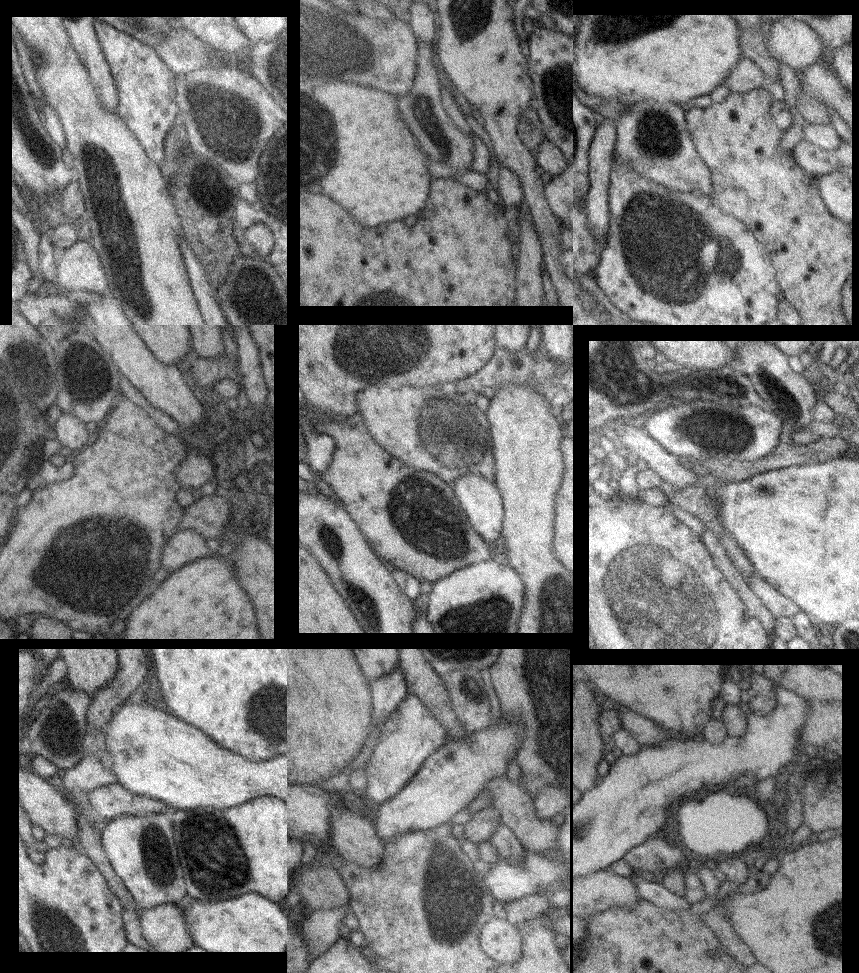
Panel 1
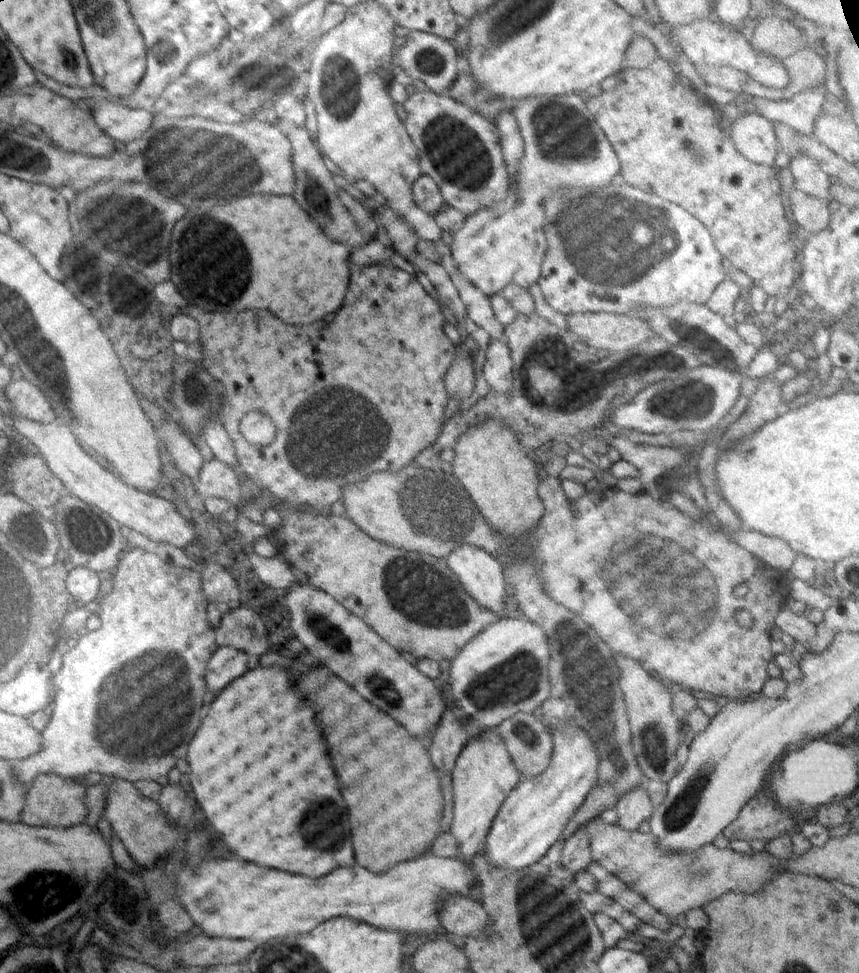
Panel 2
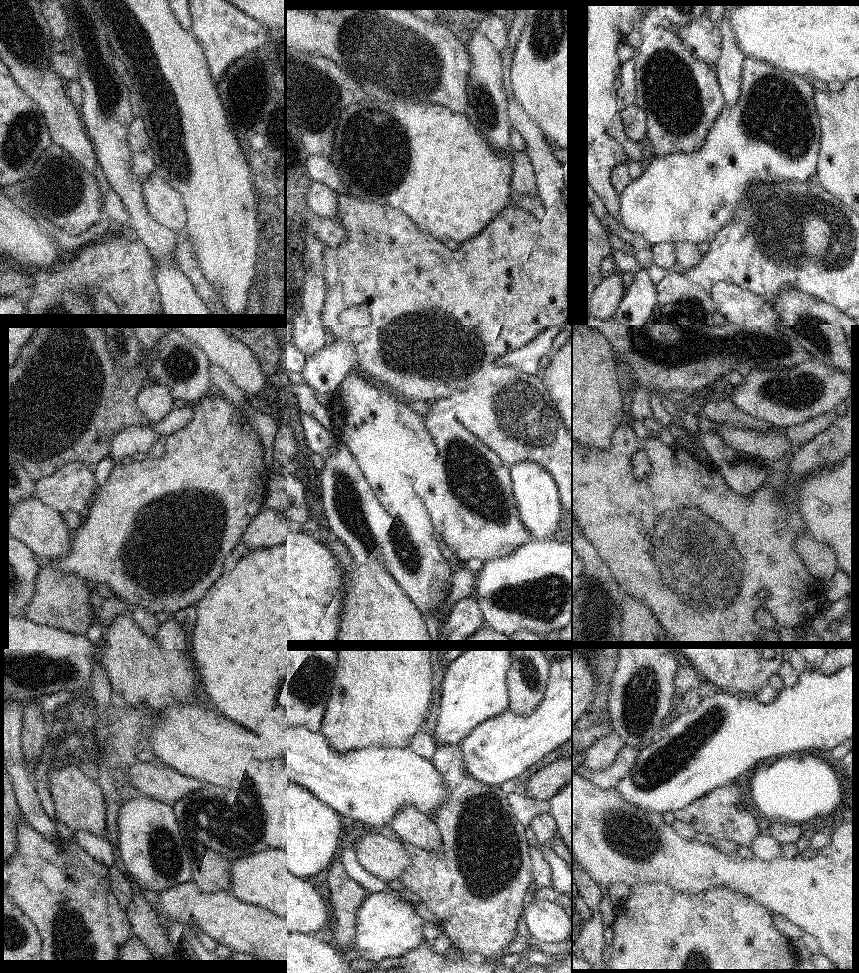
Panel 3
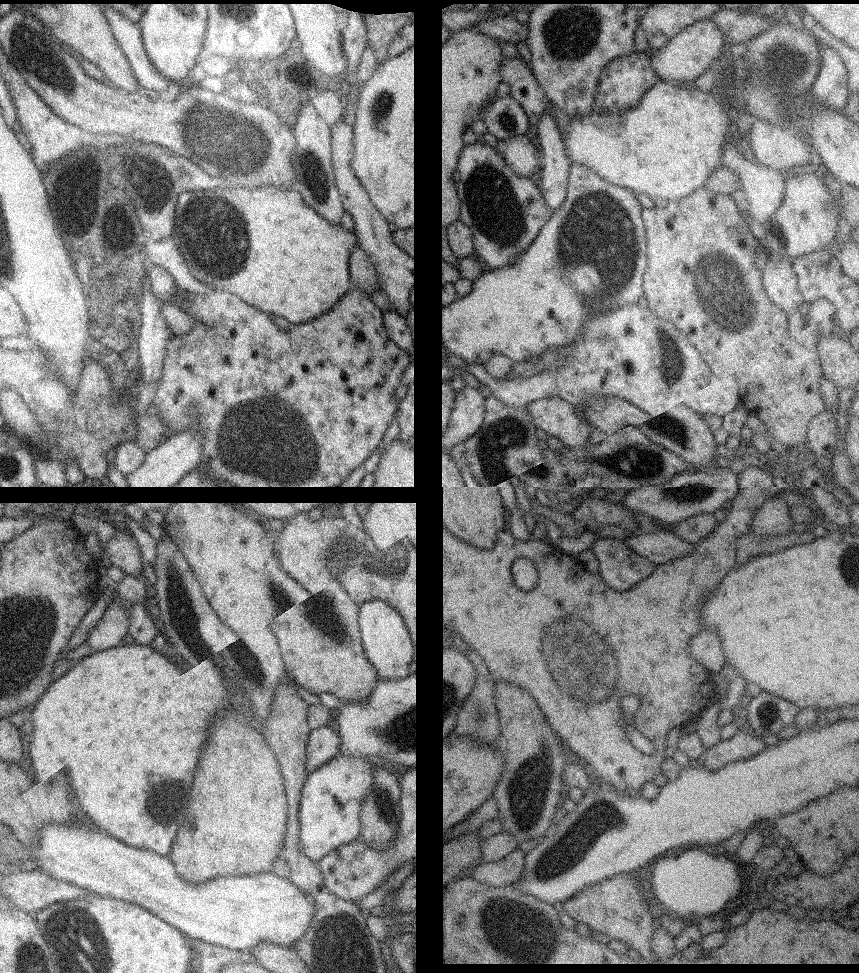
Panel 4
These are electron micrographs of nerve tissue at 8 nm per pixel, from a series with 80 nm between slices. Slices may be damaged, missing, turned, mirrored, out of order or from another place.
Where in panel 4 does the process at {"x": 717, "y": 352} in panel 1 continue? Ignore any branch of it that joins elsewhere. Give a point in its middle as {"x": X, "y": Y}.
{"x": 556, "y": 417}

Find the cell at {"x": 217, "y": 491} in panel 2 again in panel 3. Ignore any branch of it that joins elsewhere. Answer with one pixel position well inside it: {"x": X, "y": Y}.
{"x": 307, "y": 334}

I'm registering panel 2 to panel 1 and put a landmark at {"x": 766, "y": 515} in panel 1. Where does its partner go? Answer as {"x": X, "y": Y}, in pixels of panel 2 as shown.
{"x": 741, "y": 475}

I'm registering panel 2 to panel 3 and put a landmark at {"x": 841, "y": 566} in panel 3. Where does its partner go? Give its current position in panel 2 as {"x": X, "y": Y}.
{"x": 798, "y": 544}

